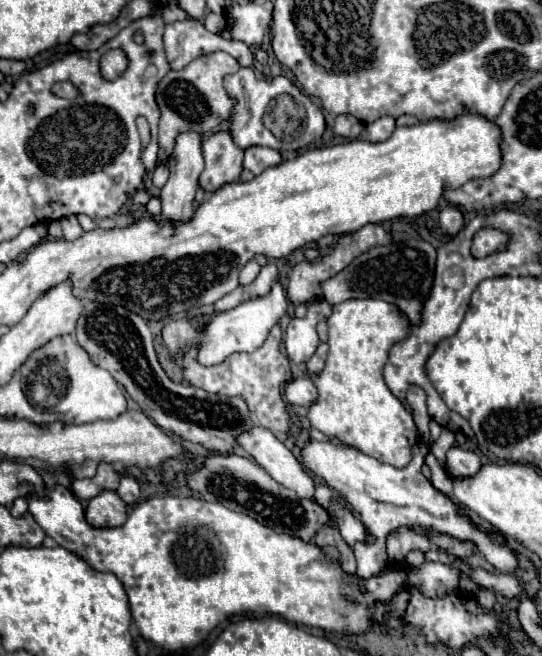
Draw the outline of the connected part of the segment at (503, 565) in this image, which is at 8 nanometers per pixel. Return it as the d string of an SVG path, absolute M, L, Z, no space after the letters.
M310 440L300 450L300 458L302 458L304 468L314 478L326 482L332 490L336 490L352 506L352 510L358 516L362 516L362 520L368 524L368 528L377 538L376 542L370 546L360 544L360 542L354 544L354 554L358 560L358 574L362 578L370 578L370 576L374 576L374 572L382 570L380 566L387 565L385 538L399 526L434 528L438 532L448 532L460 540L472 540L472 542L476 542L476 548L486 556L486 560L496 570L500 570L500 572L516 570L516 564L518 564L516 554L508 546L494 544L482 530L472 526L470 520L464 518L464 514L460 514L456 504L448 496L438 492L422 476L420 470L422 470L424 458L426 458L426 452L428 450L424 444L416 444L416 454L414 454L412 462L406 468L394 468L390 464L378 462L376 458L372 458L356 448L350 448L344 444L334 444L334 442Z

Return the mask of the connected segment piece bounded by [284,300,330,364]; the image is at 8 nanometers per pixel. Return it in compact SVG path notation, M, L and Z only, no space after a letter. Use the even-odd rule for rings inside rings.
M316 302L318 308L314 308L314 304L308 308L308 314L304 318L292 318L286 334L284 334L284 346L286 346L286 354L294 364L300 362L308 362L308 358L316 352L318 346L318 334L316 334L316 324L322 318L328 318L330 314L330 304L328 302Z

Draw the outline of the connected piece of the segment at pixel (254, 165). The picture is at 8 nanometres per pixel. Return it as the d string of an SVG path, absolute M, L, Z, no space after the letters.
M250 146L244 152L244 168L248 168L252 174L260 174L262 170L276 166L280 162L282 162L280 152L266 146Z

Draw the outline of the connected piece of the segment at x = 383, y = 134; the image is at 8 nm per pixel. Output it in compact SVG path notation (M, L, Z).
M382 116L376 122L366 124L362 130L362 138L368 142L384 142L384 140L388 140L388 136L392 136L392 132L396 128L394 122L396 120L392 116Z

